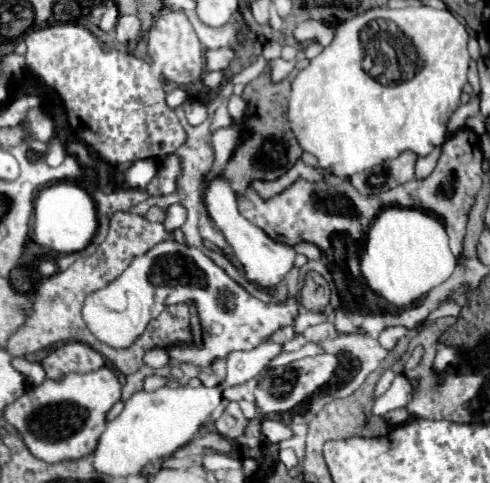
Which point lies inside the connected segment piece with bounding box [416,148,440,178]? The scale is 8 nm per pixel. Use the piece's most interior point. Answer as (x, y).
(424, 166)

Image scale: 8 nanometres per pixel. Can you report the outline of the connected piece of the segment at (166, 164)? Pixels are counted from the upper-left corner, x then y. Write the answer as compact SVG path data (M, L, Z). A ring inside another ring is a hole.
M168 154L166 158L160 160L158 172L144 188L144 192L150 196L166 196L176 192L180 174L182 174L182 158L178 154Z

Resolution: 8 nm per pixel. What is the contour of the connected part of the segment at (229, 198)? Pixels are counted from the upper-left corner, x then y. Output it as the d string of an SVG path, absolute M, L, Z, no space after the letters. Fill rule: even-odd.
M218 176L216 180L212 180L212 184L208 186L208 190L204 192L204 204L208 208L208 216L212 218L212 222L216 224L216 228L224 234L226 242L232 246L236 260L240 262L240 266L244 268L246 278L266 290L274 290L284 276L292 270L294 266L294 248L282 242L272 240L264 230L256 228L252 222L248 222L240 212L238 212L238 204L236 204L236 196L232 192L232 188L228 186L228 182Z

